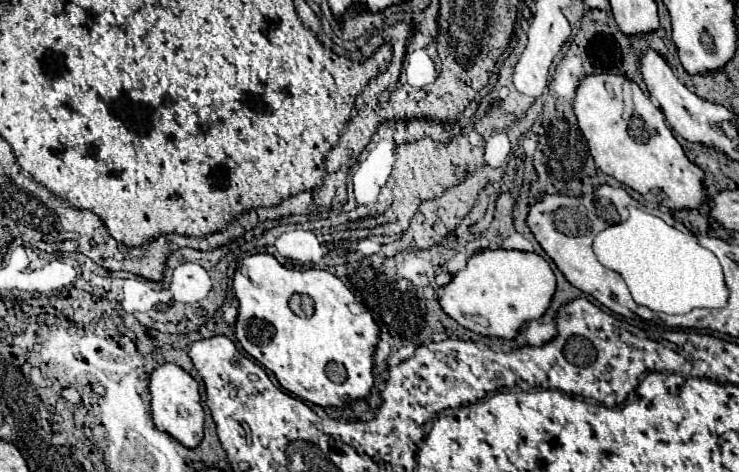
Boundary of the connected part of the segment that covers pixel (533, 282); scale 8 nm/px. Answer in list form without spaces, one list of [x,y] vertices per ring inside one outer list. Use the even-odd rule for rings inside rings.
[[[480,249],[474,255],[468,257],[466,267],[452,275],[452,281],[444,287],[440,287],[440,307],[446,315],[456,319],[462,327],[486,335],[486,337],[502,337],[502,339],[514,339],[518,329],[532,319],[538,319],[550,305],[552,295],[556,291],[556,277],[546,263],[544,257],[538,253],[528,251],[516,251],[516,249]]]

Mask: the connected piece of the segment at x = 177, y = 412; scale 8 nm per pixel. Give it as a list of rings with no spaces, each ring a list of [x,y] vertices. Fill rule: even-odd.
[[[164,363],[156,367],[150,375],[150,393],[152,393],[152,419],[154,425],[172,435],[176,441],[180,441],[184,447],[198,447],[202,441],[202,429],[204,429],[204,411],[200,405],[200,391],[198,381],[186,373],[176,363]]]

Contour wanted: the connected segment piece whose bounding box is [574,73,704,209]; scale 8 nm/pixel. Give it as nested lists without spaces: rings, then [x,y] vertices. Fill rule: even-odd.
[[[612,73],[586,75],[576,91],[574,113],[594,163],[606,175],[638,191],[644,199],[660,199],[660,205],[668,209],[694,209],[702,203],[702,169],[684,155],[682,145],[666,125],[664,113],[650,103],[638,83]]]

